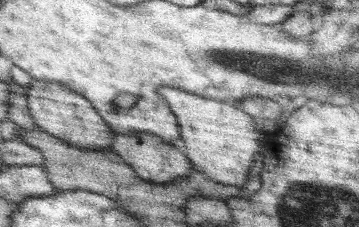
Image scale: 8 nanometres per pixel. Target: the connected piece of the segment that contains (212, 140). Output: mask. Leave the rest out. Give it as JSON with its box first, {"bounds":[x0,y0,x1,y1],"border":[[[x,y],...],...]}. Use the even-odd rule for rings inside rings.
{"bounds":[161,88,271,185],"border":[[[161,88],[161,96],[169,102],[171,112],[177,116],[181,128],[181,140],[185,144],[185,154],[192,168],[203,172],[211,180],[231,185],[244,185],[255,157],[261,152],[271,152],[271,146],[263,142],[265,132],[253,122],[253,118],[233,104],[221,100],[201,98],[177,88]]]}

